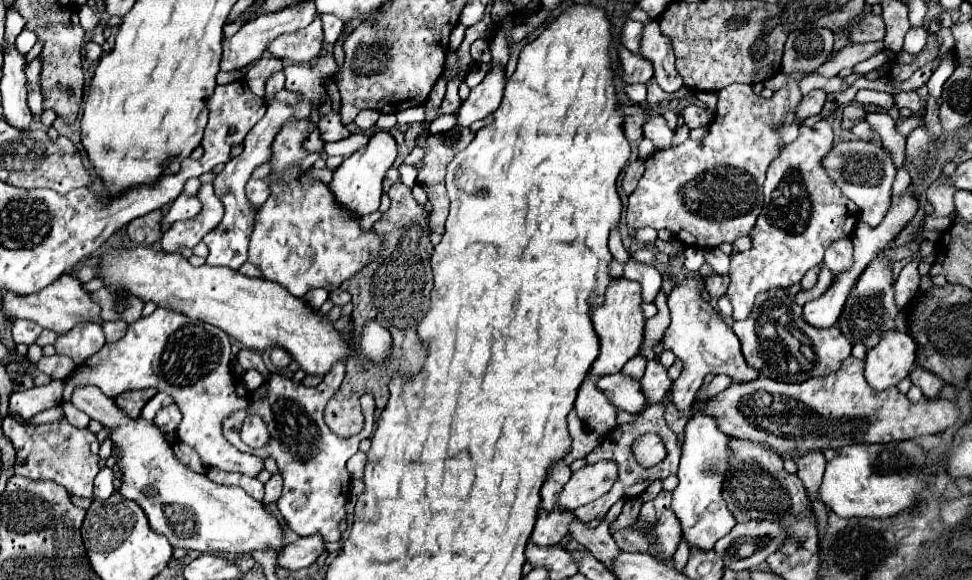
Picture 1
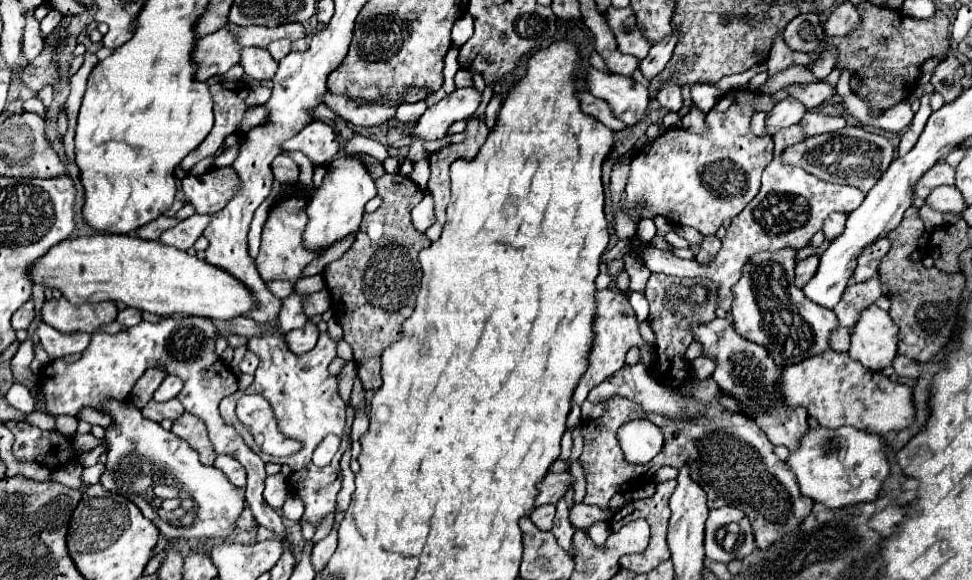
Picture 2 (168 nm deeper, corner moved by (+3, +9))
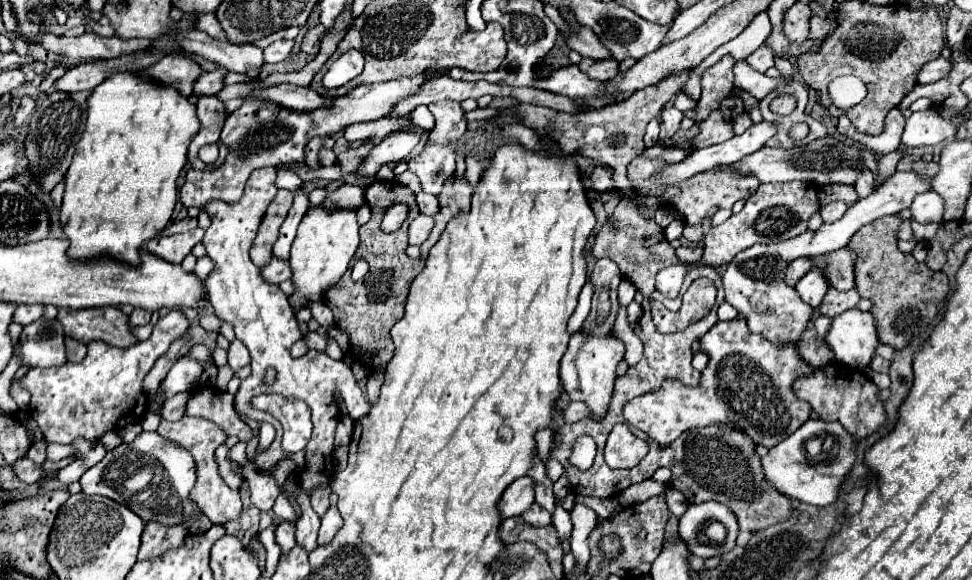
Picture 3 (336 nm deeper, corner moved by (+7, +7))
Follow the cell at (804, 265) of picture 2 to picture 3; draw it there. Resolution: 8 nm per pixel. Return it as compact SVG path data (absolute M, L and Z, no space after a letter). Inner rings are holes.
M800 257L800 259L792 261L790 267L786 269L786 283L790 287L794 287L810 269L812 269L812 259L810 257Z

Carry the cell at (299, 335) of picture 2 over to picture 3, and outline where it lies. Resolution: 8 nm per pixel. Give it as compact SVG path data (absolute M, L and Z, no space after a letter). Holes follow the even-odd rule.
M310 331L302 339L306 341L306 347L308 349L318 349L318 351L324 351L326 349L326 337L320 335L320 333L316 333L316 331Z

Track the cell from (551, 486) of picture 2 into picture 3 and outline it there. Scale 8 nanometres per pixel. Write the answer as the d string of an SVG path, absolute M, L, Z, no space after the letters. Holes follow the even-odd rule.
M520 477L516 479L506 491L504 491L504 499L500 499L500 511L502 517L514 517L514 515L522 515L524 511L528 511L534 505L534 479L532 477Z

